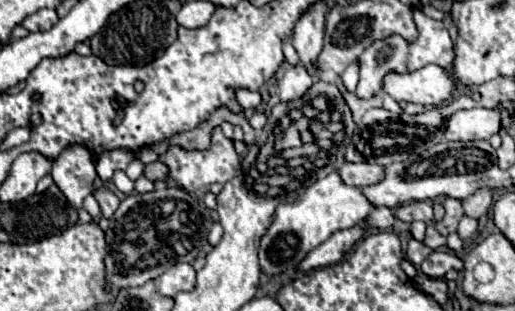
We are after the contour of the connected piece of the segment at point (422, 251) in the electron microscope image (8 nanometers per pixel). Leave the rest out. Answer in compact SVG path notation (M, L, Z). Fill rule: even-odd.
M409 240L409 248L407 248L407 260L409 262L413 262L415 266L419 266L429 254L431 254L431 248L427 248L423 242Z

